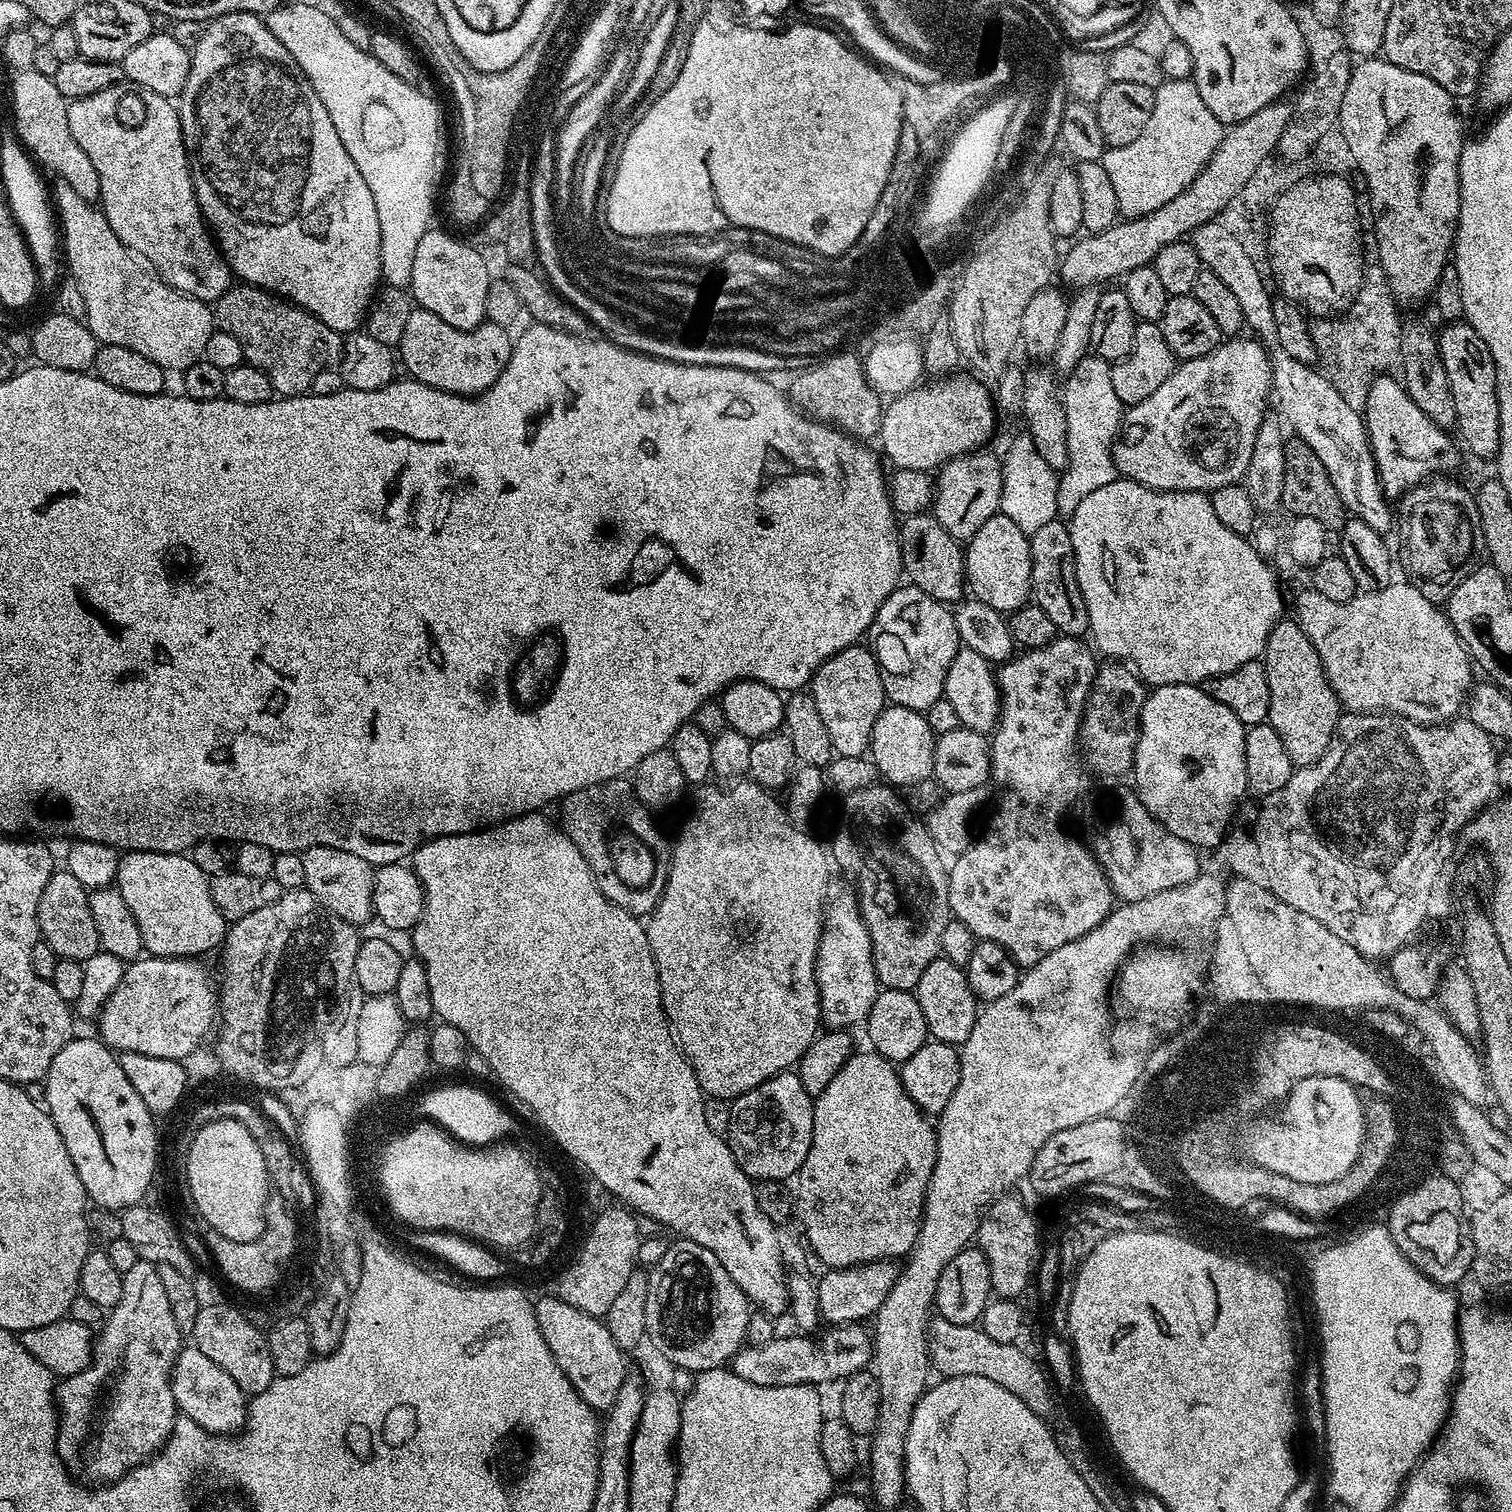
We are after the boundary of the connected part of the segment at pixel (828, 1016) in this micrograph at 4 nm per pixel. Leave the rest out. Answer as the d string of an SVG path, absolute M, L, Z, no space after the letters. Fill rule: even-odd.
M851 891L842 893L840 896L840 908L829 907L824 917L824 929L820 935L820 945L818 946L818 954L816 955L816 985L820 991L820 1018L825 1029L848 1030L853 1027L851 1024L863 1025L865 1021L867 1021L868 1015L870 1014L870 1006L874 1006L874 998L878 991L878 981L876 978L876 971L874 970L870 934L866 930L866 922L860 917L860 905Z

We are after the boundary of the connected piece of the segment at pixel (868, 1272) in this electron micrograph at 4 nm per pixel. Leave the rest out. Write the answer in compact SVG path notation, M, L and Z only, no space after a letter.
M875 1260L874 1262L866 1262L865 1264L855 1264L849 1268L830 1268L823 1274L824 1277L817 1279L815 1285L817 1288L818 1306L820 1307L820 1319L829 1325L838 1324L854 1324L864 1322L875 1317L878 1309L882 1306L882 1302L886 1302L886 1294L890 1294L890 1290L894 1286L894 1282L900 1277L901 1265L896 1260Z

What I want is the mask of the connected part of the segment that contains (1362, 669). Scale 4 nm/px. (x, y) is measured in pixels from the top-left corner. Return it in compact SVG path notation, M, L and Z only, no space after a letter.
M1394 582L1382 590L1373 592L1360 592L1350 602L1334 602L1331 598L1325 598L1318 594L1318 590L1311 586L1300 588L1296 592L1296 613L1294 619L1300 625L1301 630L1310 638L1314 650L1318 650L1318 658L1322 658L1322 666L1326 670L1326 678L1345 709L1354 712L1390 712L1393 716L1405 716L1419 724L1446 724L1449 720L1457 719L1465 707L1468 691L1472 689L1474 677L1474 661L1468 655L1468 649L1460 640L1460 636L1454 630L1454 626L1448 620L1447 611L1441 605L1430 602L1430 598L1422 598L1422 594L1414 585L1407 582Z

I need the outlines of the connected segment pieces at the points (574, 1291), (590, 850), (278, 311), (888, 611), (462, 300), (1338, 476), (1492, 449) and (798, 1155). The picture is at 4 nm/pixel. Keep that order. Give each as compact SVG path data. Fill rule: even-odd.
M608 1206L593 1221L591 1227L587 1229L587 1236L581 1244L582 1254L575 1267L561 1271L554 1288L555 1295L560 1297L562 1302L570 1302L574 1310L582 1310L591 1316L601 1318L610 1310L610 1305L614 1303L618 1293L626 1286L626 1281L630 1279L630 1274L637 1267L637 1254L641 1237L638 1234L636 1216L627 1207Z
M621 778L586 786L564 797L559 808L559 823L586 858L598 890L632 916L651 914L668 881L670 848L664 845L664 836L652 821L653 813L637 798L631 783Z
M243 282L233 283L231 288L214 301L214 324L219 331L234 334L238 342L242 342L242 354L245 361L266 374L272 383L272 391L277 397L302 396L308 388L328 367L335 365L340 358L340 351L344 349L341 333L330 330L326 322L322 322L314 314L304 308L273 294L262 288L255 288L253 284Z
M897 586L882 602L870 629L870 640L871 636L870 647L880 667L884 694L892 704L925 713L930 706L934 706L934 702L941 700L946 686L946 674L950 670L950 662L954 662L954 658L962 647L953 609L949 605L930 598L930 594L917 588Z
M429 230L422 234L418 250L414 253L414 274L410 288L411 299L419 307L438 314L442 322L450 322L458 330L470 330L485 323L486 290L490 277L486 262L476 247L466 239L459 240L448 232Z
M1275 342L1269 343L1267 350L1272 362L1272 388L1280 392L1298 392L1298 422L1320 422L1320 456L1345 509L1355 519L1366 522L1366 526L1388 534L1394 528L1394 508L1388 505L1391 503L1380 484L1380 471L1374 462L1368 441L1368 425L1363 417L1353 416L1348 405L1320 379L1320 374L1313 375L1313 365L1290 358L1290 354L1286 354L1286 350L1282 350L1282 346Z
M1448 322L1443 325L1444 329L1439 329L1438 339L1440 341L1440 353L1442 354L1442 366L1446 366L1446 378L1450 378L1450 391L1454 393L1454 410L1456 411L1456 427L1455 431L1460 432L1459 439L1464 439L1463 447L1473 452L1480 460L1491 461L1496 453L1500 451L1500 419L1498 418L1498 386L1496 385L1496 367L1494 366L1494 358L1490 358L1490 350L1486 347L1486 342L1482 342L1482 338L1478 338L1478 334L1466 322Z
M792 1070L780 1072L774 1078L760 1083L754 1090L736 1097L731 1101L730 1125L727 1127L725 1140L728 1149L734 1155L735 1162L744 1174L754 1182L762 1180L787 1181L786 1178L795 1177L805 1161L806 1154L810 1150L810 1142L813 1141L813 1106L814 1098L810 1096L799 1075Z

